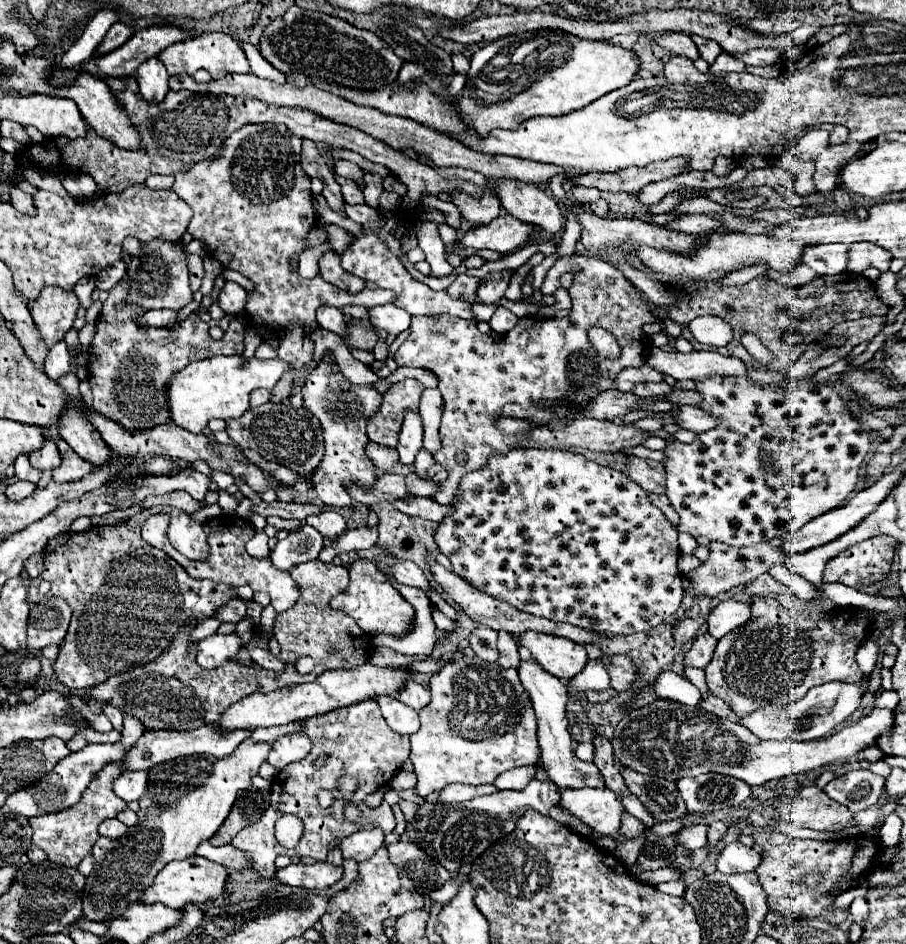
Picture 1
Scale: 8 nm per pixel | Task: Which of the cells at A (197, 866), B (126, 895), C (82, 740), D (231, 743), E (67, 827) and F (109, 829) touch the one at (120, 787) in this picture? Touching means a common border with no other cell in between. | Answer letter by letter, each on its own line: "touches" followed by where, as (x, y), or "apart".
A: apart
B: touches (147, 786)
C: apart
D: touches (136, 769)
E: touches (115, 792)
F: apart

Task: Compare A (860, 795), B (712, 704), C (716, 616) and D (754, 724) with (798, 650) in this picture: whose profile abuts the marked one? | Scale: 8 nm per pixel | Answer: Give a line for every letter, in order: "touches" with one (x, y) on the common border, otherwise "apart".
A: apart
B: touches (723, 701)
C: touches (740, 625)
D: touches (801, 697)

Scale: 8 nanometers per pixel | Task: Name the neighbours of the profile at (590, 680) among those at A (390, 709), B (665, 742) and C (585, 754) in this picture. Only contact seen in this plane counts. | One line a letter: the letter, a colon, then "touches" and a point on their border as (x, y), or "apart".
A: apart
B: apart
C: apart

